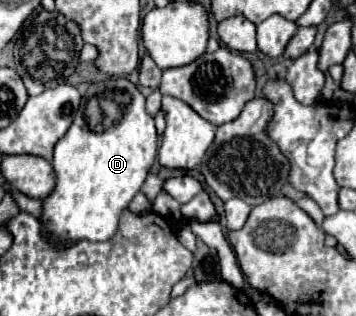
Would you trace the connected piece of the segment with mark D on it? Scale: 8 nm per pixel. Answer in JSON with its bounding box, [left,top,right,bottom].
[43,78,159,240]

